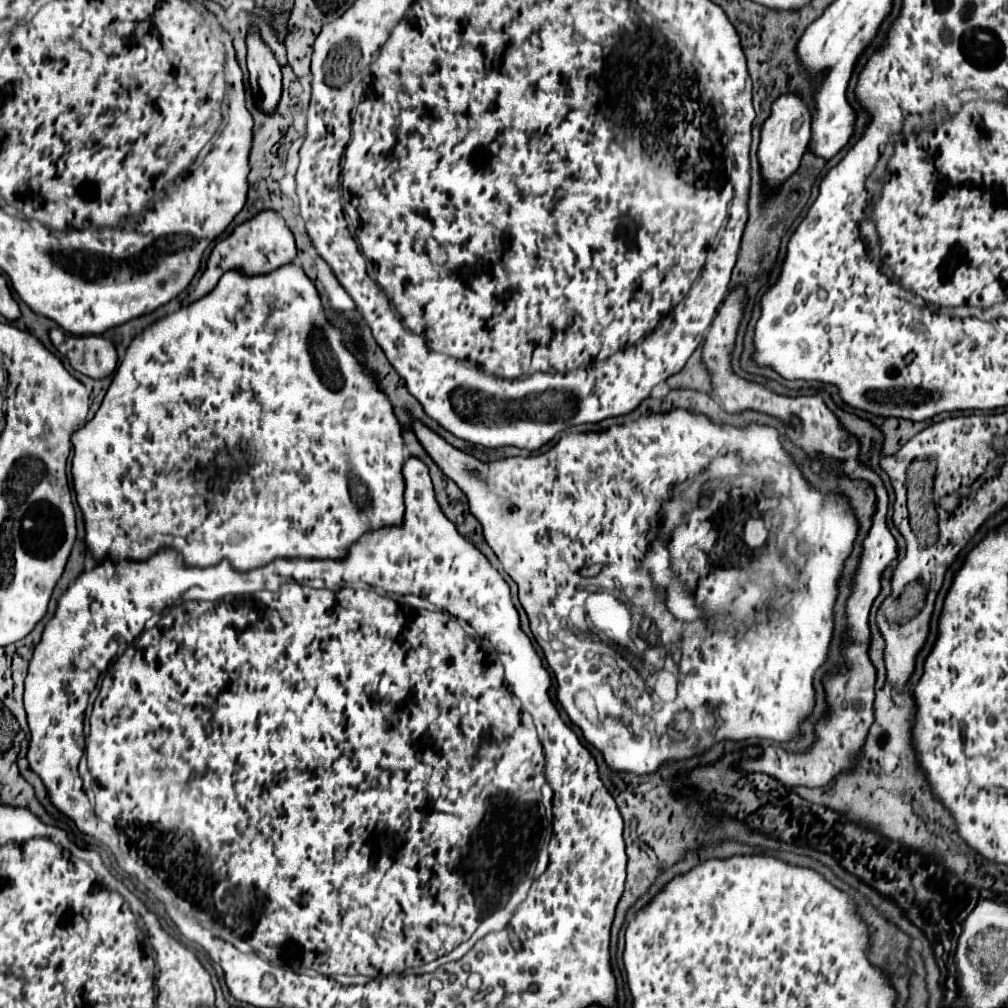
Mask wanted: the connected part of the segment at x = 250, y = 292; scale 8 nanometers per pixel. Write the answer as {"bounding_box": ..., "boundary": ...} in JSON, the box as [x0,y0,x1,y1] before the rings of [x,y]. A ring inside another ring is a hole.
{"bounding_box":[72,265,404,569],"boundary":[[[284,265],[270,275],[246,277],[238,271],[228,271],[222,275],[218,285],[200,301],[180,307],[170,315],[170,325],[150,325],[140,335],[134,337],[132,345],[126,351],[126,357],[118,365],[112,385],[96,411],[94,419],[86,423],[72,435],[74,459],[72,475],[78,505],[84,513],[86,525],[86,545],[96,561],[102,561],[110,555],[112,561],[134,559],[144,561],[152,557],[160,547],[174,547],[184,555],[184,561],[194,567],[210,567],[222,559],[230,559],[236,569],[254,569],[270,563],[276,557],[310,557],[310,559],[342,559],[348,551],[348,545],[356,541],[364,531],[380,529],[382,525],[400,525],[404,515],[404,481],[400,465],[404,461],[404,443],[400,437],[400,425],[394,417],[388,397],[376,387],[374,379],[366,369],[354,359],[354,355],[344,347],[340,333],[328,323],[320,297],[312,281],[306,277],[302,267]],[[266,297],[274,299],[270,307]],[[228,449],[232,457],[232,467],[246,461],[244,473],[232,471],[226,477],[226,487],[220,489],[218,481],[208,481],[206,473],[218,455],[218,451]],[[394,455],[394,469],[386,469],[388,457]]]}

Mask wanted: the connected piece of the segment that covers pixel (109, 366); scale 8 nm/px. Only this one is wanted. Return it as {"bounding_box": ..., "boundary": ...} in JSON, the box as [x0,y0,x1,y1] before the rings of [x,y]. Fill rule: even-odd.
{"bounding_box":[52,329,118,379],"boundary":[[[52,329],[54,347],[68,357],[74,371],[92,379],[108,377],[118,363],[116,347],[110,339],[98,335],[72,335],[62,329]]]}

